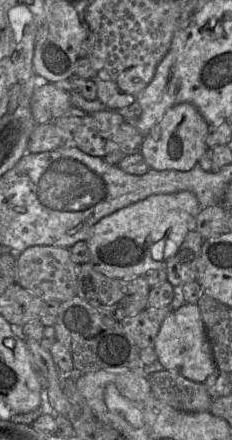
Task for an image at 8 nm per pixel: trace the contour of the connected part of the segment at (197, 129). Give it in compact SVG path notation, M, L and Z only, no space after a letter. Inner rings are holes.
M179 103L169 108L157 124L143 136L140 153L155 170L188 171L196 166L207 151L209 123L191 103Z

